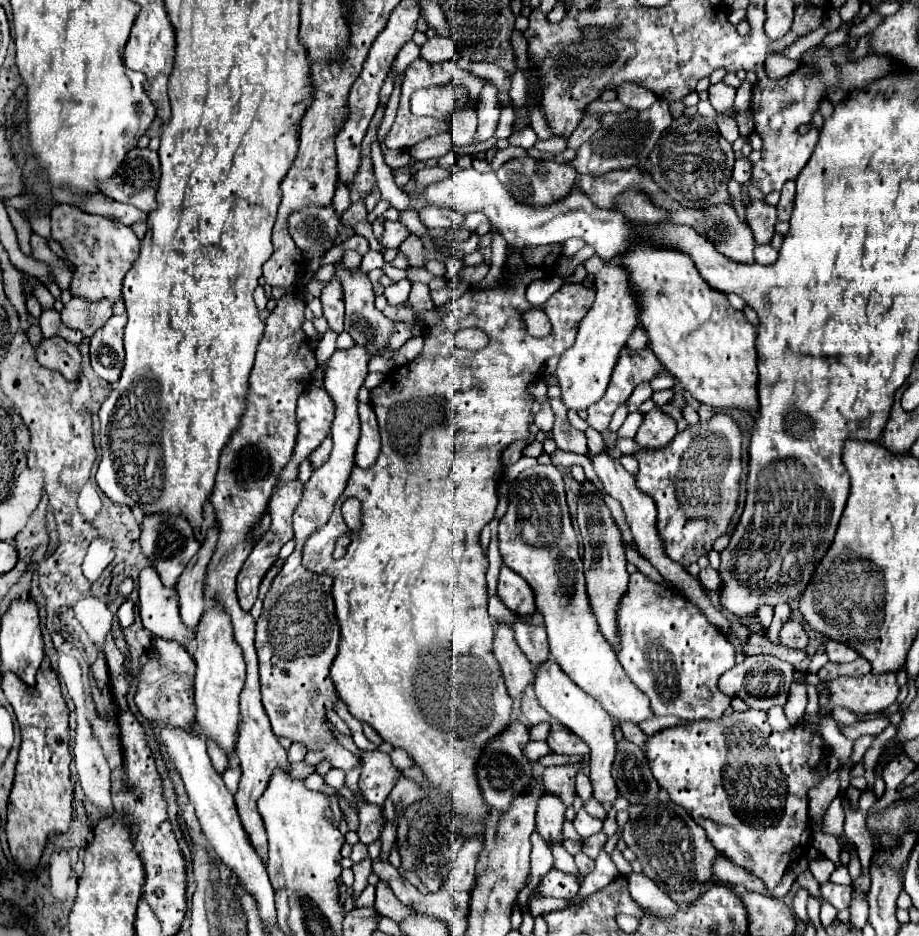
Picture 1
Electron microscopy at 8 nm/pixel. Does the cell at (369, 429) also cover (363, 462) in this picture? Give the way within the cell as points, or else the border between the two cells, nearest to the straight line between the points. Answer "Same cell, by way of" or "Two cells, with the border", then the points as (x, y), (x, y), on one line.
Same cell, by way of (368, 448)

